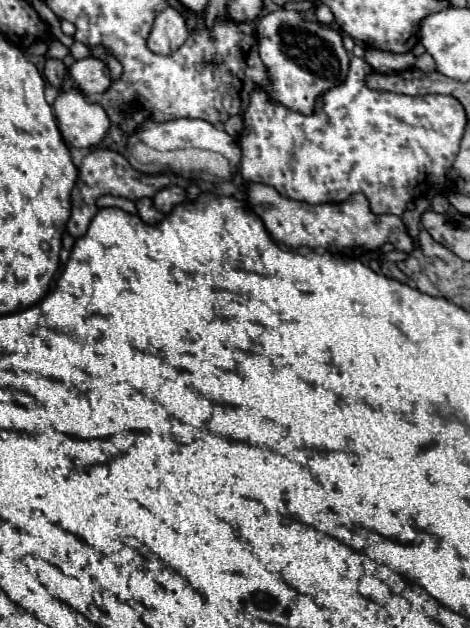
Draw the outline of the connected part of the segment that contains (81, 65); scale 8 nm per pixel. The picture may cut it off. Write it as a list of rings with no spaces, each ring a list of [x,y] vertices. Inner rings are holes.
[[[86,57],[86,59],[74,61],[74,65],[70,67],[70,75],[74,77],[74,81],[78,83],[84,95],[102,93],[112,83],[108,65],[98,57]]]

